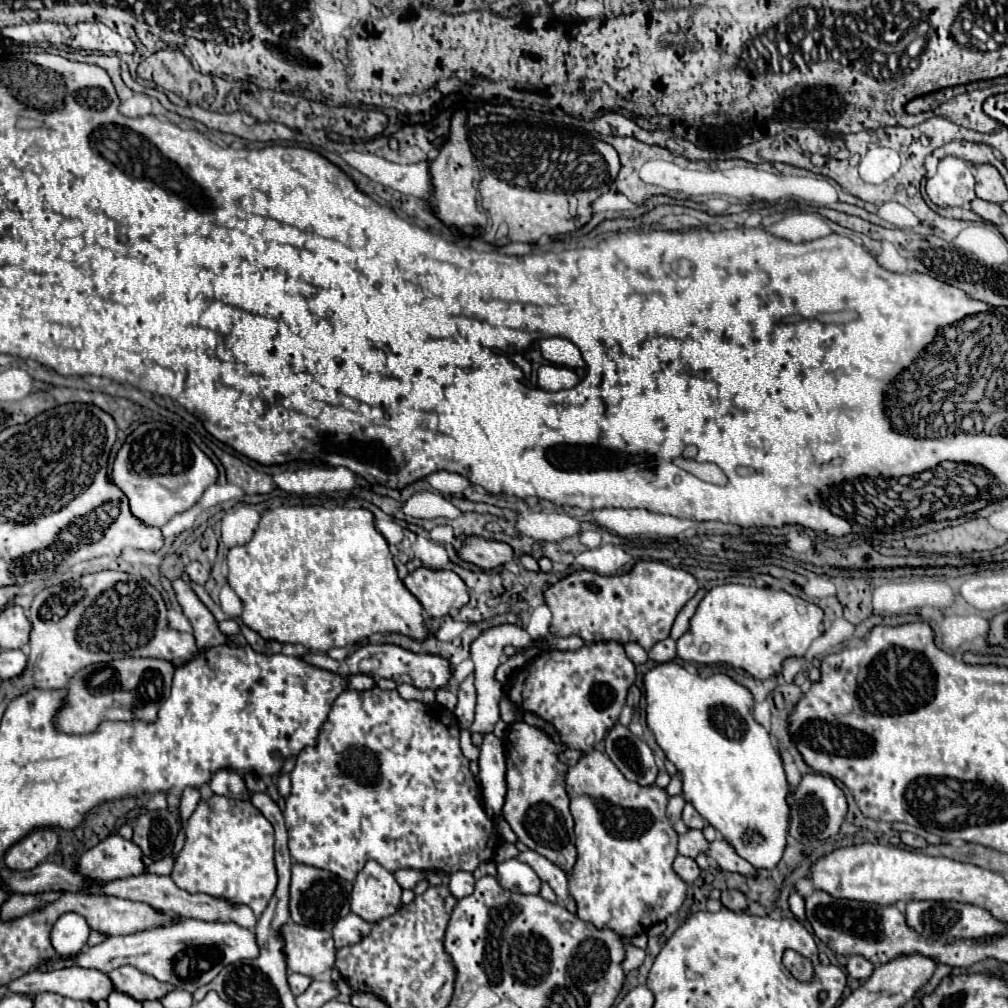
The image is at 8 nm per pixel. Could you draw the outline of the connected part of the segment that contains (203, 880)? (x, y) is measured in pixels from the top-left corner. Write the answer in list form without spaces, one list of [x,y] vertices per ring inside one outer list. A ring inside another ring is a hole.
[[[211,794],[199,802],[185,824],[185,846],[175,860],[171,880],[189,894],[209,894],[243,904],[261,916],[277,884],[273,842],[269,820],[249,800],[227,800]]]

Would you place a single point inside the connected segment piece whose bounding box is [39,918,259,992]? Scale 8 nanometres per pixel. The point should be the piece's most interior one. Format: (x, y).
(189, 954)

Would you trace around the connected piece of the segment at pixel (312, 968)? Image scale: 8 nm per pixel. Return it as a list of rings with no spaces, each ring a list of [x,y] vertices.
[[[285,922],[279,928],[283,940],[283,956],[289,972],[317,978],[335,964],[335,946],[331,932]]]

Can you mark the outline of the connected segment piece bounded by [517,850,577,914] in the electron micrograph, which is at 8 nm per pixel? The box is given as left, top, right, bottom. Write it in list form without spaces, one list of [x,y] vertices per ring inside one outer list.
[[[531,850],[519,852],[517,858],[519,858],[521,862],[527,862],[531,868],[535,868],[537,876],[553,888],[553,892],[557,894],[559,902],[561,902],[571,914],[577,912],[575,900],[573,900],[573,896],[569,894],[568,877],[565,876],[565,872],[563,872],[559,866],[551,864],[545,856],[539,856],[537,852],[531,852]]]

